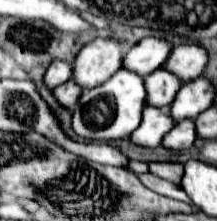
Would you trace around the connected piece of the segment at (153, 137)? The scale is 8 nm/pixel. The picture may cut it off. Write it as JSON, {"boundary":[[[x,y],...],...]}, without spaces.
{"boundary":[[[147,106],[143,112],[143,120],[135,132],[131,132],[129,142],[143,146],[143,148],[157,148],[161,144],[161,138],[165,132],[169,132],[175,126],[175,122],[169,118],[169,108],[153,108]]]}

